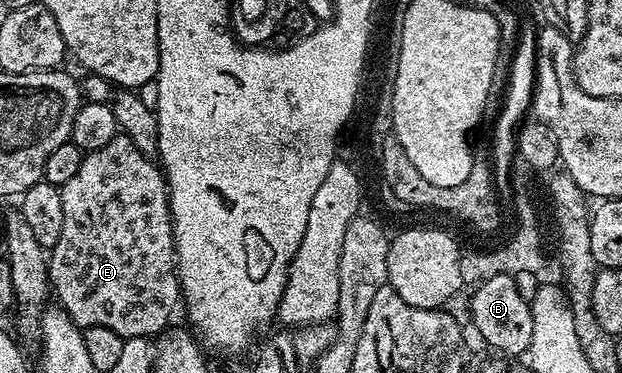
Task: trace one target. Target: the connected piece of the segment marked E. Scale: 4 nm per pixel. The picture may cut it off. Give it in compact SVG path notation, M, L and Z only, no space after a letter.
M118 135L107 143L107 147L90 149L86 152L83 163L79 163L79 172L60 186L63 195L63 231L59 234L59 243L49 253L49 284L55 297L58 297L60 308L67 311L67 315L82 330L91 327L111 327L120 337L148 337L156 338L170 328L173 312L178 312L181 286L177 280L177 262L173 248L173 217L169 214L169 191L167 178L159 168L158 162L152 156L144 154L135 147L127 136Z

